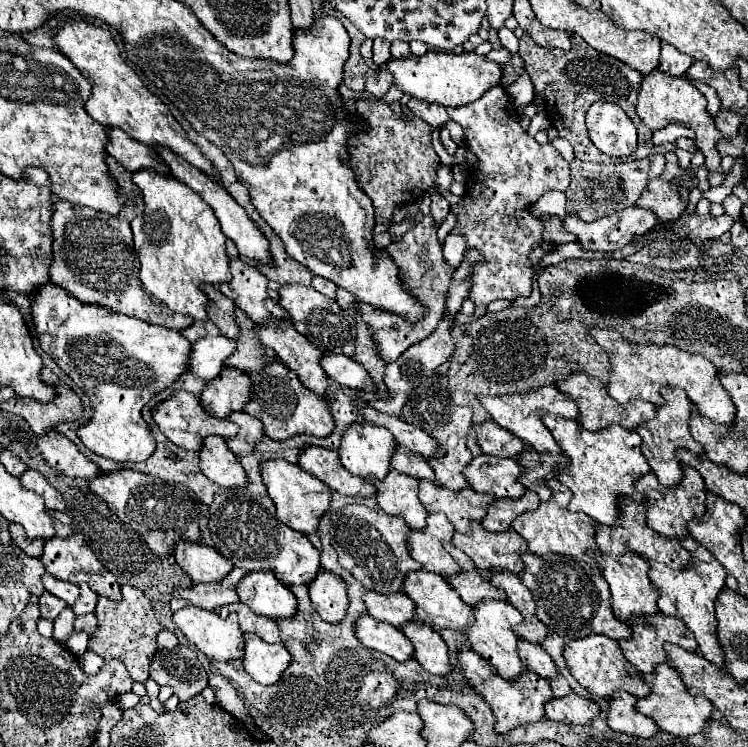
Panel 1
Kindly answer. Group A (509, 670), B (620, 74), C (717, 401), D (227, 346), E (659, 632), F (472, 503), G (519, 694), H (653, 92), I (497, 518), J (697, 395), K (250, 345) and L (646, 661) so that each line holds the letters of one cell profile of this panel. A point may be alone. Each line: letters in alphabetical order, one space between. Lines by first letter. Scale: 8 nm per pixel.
A
B
C J
D
E L
F
G
H
I
K

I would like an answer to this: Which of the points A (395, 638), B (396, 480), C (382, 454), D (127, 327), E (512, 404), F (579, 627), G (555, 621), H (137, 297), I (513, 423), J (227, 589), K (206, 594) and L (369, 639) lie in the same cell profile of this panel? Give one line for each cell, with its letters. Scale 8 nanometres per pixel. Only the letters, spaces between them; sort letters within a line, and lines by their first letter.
A L
B
C
D
E I
F G
H
J K

